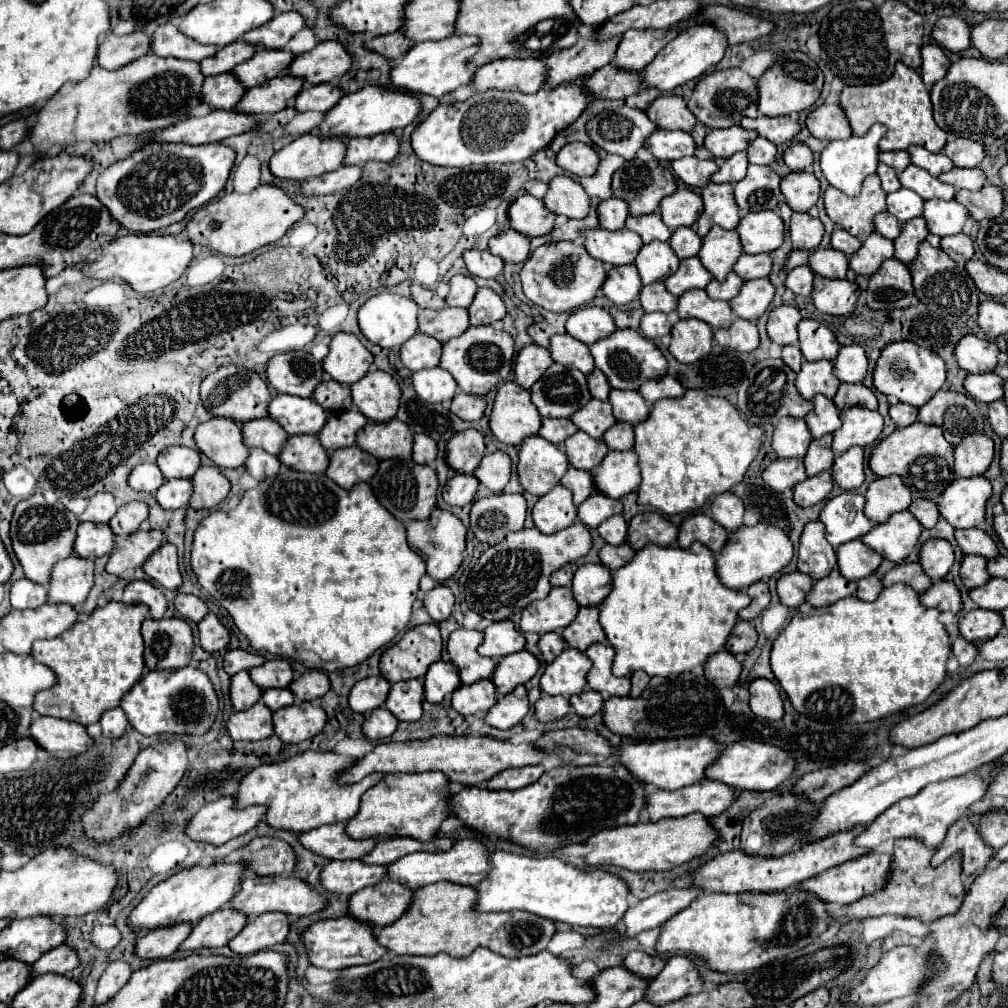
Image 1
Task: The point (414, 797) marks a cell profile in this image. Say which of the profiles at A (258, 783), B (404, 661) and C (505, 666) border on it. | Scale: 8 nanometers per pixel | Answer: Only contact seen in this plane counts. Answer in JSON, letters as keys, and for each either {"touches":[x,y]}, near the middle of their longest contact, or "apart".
{"A":{"touches":[361,796]},"B":"apart","C":"apart"}

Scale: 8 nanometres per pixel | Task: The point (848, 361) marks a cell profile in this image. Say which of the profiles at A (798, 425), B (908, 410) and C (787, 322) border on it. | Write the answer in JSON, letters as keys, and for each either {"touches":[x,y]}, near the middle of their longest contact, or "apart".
{"A":"apart","B":"apart","C":"apart"}

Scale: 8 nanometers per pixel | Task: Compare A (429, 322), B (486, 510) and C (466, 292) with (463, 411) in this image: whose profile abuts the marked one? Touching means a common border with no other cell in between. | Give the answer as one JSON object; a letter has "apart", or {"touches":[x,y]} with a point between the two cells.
{"A":"apart","B":"apart","C":"apart"}

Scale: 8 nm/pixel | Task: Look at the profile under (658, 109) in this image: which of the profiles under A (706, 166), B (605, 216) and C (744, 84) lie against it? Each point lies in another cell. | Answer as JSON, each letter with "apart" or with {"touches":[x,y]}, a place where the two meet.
{"A":"apart","B":"apart","C":{"touches":[691,111]}}

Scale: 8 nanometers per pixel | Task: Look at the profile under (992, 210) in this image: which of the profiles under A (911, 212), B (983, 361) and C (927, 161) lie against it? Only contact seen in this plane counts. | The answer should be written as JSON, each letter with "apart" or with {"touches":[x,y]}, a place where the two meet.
{"A":"apart","B":"apart","C":"apart"}

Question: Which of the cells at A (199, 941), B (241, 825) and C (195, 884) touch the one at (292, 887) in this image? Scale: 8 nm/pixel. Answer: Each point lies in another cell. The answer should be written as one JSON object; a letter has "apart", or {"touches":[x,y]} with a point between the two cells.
{"A":{"touches":[238,912]},"B":"apart","C":{"touches":[237,888]}}

